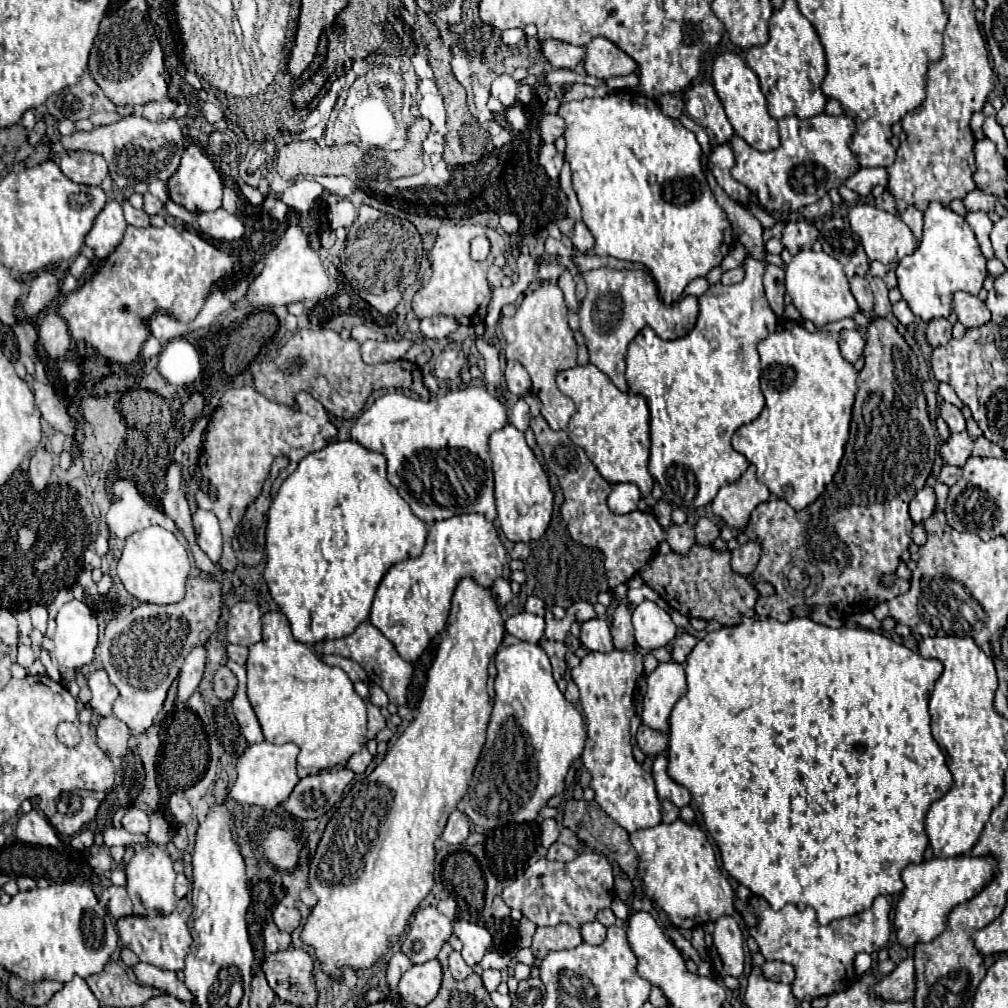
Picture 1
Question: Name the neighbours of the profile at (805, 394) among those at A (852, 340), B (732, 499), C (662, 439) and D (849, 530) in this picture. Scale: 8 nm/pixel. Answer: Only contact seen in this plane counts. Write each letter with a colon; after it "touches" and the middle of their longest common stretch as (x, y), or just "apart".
A: touches (841, 352)
B: touches (760, 480)
C: touches (762, 394)
D: touches (820, 493)

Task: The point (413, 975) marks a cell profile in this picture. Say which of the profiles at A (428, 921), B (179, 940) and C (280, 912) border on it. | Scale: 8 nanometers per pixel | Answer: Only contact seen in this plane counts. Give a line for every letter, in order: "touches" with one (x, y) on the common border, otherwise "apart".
A: touches (424, 962)
B: apart
C: apart

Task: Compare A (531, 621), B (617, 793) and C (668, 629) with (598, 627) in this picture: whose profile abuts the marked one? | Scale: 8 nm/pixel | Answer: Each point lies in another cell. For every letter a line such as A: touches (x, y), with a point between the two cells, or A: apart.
A: apart
B: touches (602, 652)
C: apart

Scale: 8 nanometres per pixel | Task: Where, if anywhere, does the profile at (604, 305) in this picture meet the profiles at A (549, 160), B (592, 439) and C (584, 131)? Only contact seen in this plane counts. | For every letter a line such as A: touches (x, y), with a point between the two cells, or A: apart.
A: apart
B: touches (608, 377)
C: touches (659, 297)

